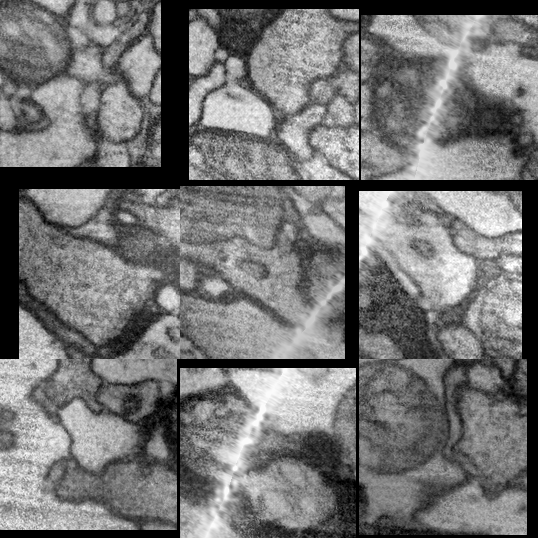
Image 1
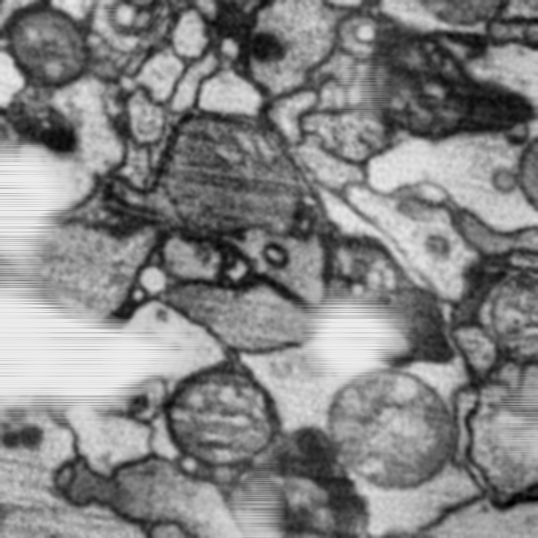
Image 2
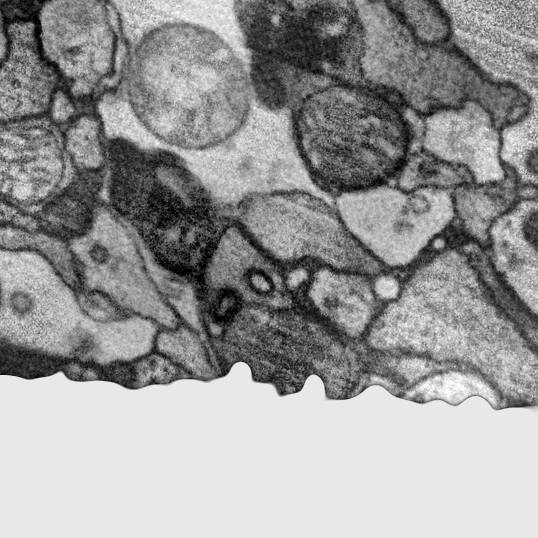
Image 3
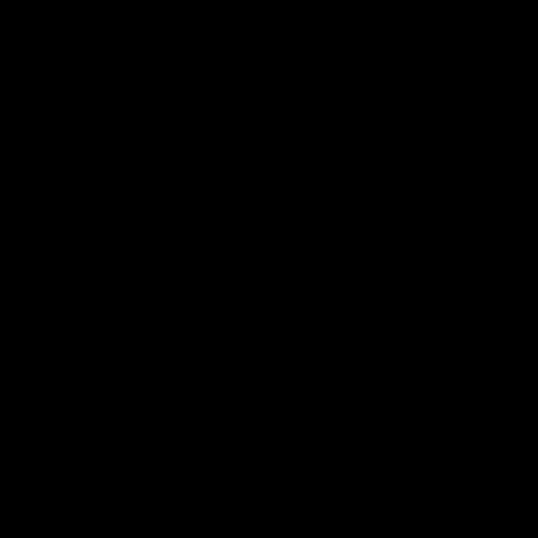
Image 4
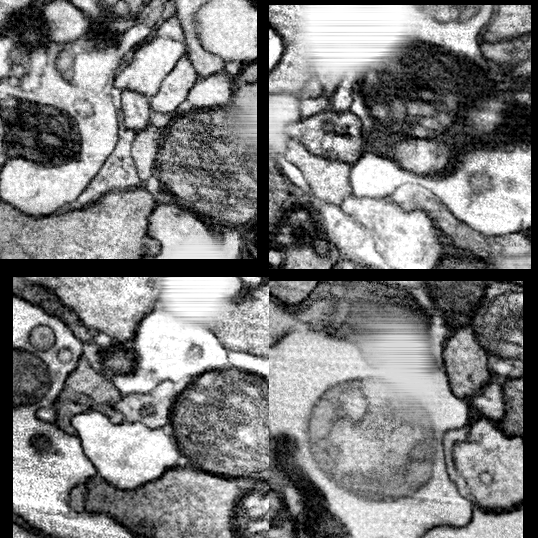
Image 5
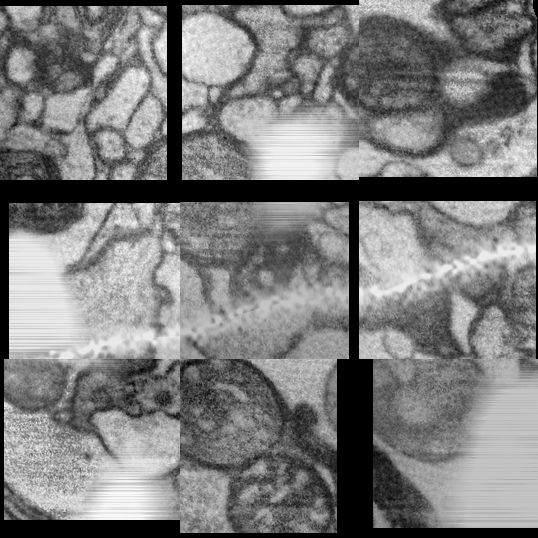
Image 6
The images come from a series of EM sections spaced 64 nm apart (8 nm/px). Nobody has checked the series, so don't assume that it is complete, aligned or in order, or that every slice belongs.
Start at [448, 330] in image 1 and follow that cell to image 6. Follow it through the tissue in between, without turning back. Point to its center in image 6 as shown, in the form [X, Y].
[492, 339]

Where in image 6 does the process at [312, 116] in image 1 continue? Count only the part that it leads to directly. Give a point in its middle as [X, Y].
[248, 118]

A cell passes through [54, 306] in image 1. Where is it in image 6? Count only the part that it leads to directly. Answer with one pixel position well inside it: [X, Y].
[101, 319]

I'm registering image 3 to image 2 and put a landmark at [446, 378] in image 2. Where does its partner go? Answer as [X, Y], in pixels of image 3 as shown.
[122, 122]

